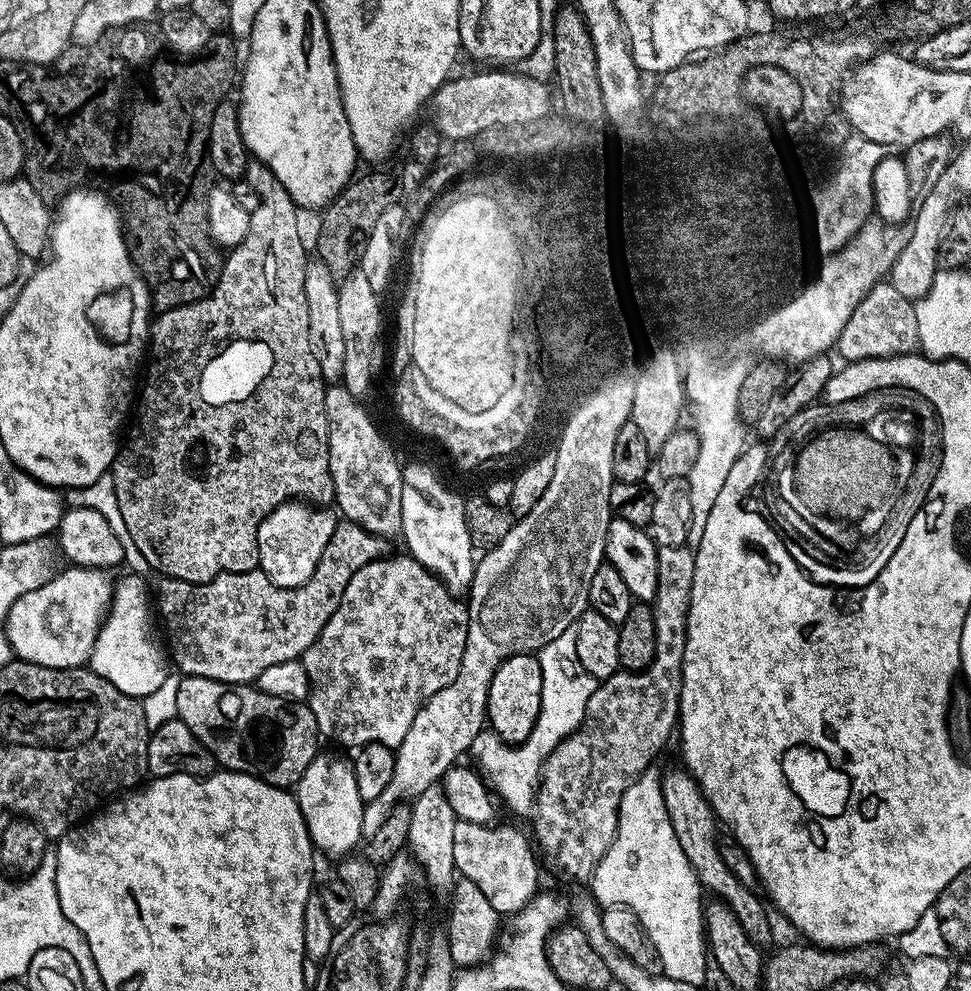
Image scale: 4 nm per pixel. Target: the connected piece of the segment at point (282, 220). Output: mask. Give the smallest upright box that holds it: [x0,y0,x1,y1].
[110,159,333,584]

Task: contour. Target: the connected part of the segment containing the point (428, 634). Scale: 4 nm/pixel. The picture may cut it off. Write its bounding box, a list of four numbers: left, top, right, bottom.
[302,554,468,750]

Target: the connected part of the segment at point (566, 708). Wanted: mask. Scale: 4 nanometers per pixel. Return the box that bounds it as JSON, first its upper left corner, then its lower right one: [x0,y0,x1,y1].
[470,627,598,816]

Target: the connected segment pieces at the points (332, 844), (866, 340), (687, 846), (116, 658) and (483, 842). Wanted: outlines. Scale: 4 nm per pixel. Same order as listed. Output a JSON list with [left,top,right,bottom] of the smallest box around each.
[[294,755,365,858],[835,282,918,361],[660,766,774,946],[90,576,170,698],[454,820,540,914]]

